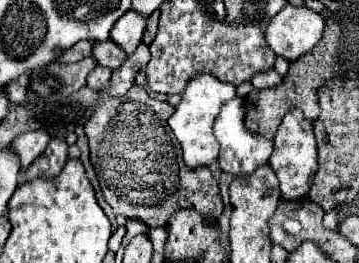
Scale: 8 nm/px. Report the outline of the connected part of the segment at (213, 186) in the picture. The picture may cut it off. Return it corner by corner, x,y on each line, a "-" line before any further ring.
135,83
121,103
97,105
97,111
85,123
91,163
105,201
115,215
139,219
147,227
165,227
177,209
195,209
201,215
213,217
221,215
219,183
209,167
189,169
181,157
181,147
167,123
173,109
169,101
151,97
145,87

